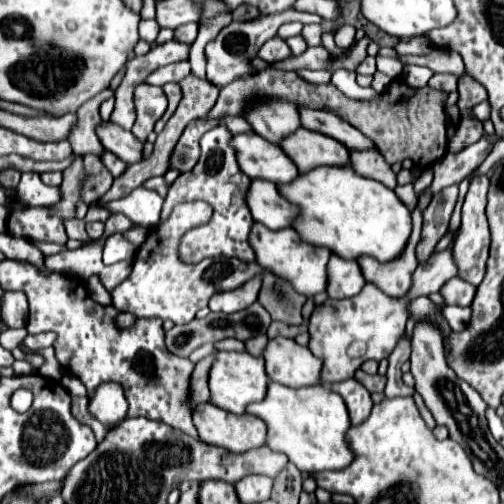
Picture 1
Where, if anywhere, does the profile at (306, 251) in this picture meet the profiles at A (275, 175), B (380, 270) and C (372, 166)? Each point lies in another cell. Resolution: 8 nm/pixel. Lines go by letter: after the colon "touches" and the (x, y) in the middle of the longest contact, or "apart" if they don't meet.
A: apart
B: apart
C: apart

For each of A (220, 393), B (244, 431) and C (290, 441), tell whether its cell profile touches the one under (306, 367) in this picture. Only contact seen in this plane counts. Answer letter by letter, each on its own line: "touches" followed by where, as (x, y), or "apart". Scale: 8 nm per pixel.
A: touches (265, 368)
B: apart
C: touches (292, 386)

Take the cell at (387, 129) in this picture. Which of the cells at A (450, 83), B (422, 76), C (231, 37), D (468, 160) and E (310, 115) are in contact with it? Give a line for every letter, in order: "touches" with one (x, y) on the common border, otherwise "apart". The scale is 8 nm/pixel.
A: touches (437, 89)
B: touches (409, 84)
C: touches (237, 78)
D: touches (439, 159)
E: touches (341, 118)

